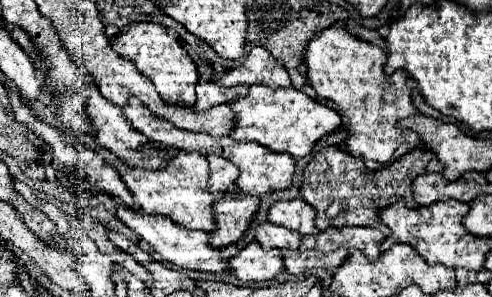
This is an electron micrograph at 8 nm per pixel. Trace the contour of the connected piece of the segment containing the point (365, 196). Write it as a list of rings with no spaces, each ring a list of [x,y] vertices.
[[[327,145],[323,151],[315,153],[315,157],[305,165],[303,175],[301,175],[299,195],[311,207],[315,207],[315,211],[317,211],[315,227],[319,231],[325,231],[327,225],[331,223],[331,219],[327,217],[325,211],[335,201],[343,207],[341,213],[337,215],[337,227],[343,227],[343,225],[371,225],[371,227],[377,227],[377,223],[381,221],[379,215],[377,215],[377,209],[387,207],[397,199],[411,197],[409,183],[417,175],[421,175],[421,173],[439,173],[439,171],[441,171],[441,163],[427,149],[409,151],[407,155],[399,157],[391,165],[387,165],[379,171],[371,171],[371,169],[365,167],[365,163],[359,157],[355,157],[347,151],[341,151],[339,147]]]

